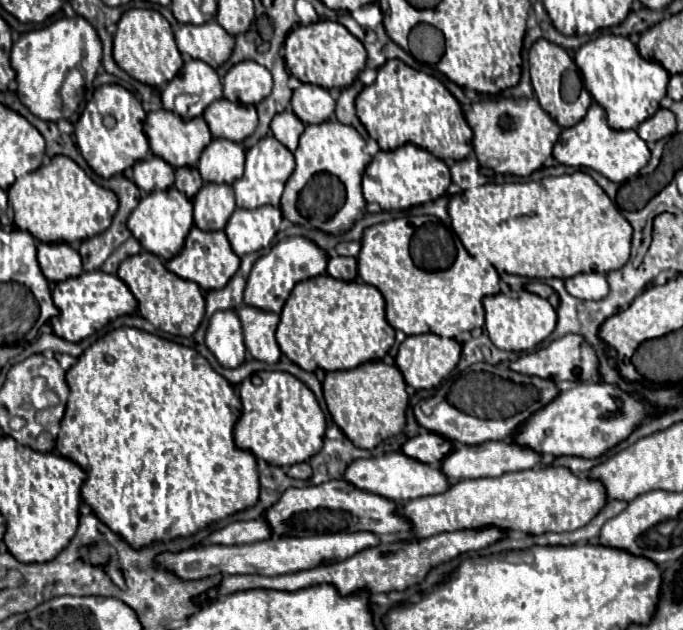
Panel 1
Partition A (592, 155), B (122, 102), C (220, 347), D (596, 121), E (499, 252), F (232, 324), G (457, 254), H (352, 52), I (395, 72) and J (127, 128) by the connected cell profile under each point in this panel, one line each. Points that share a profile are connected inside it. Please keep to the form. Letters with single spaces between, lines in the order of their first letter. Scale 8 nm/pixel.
A D
B J
C F
E
G
H
I

